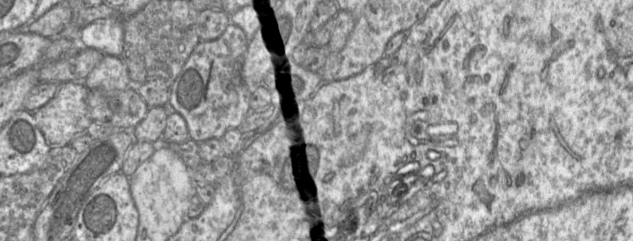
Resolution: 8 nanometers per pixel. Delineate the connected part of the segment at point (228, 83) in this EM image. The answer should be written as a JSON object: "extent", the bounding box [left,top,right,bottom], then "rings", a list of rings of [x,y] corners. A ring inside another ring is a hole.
{"extent":[167,23,252,143],"rings":[[[230,23],[218,39],[200,41],[184,64],[169,89],[167,106],[185,119],[191,140],[199,143],[220,139],[227,131],[237,129],[250,113],[252,91],[241,78],[247,47],[243,31]]]}

